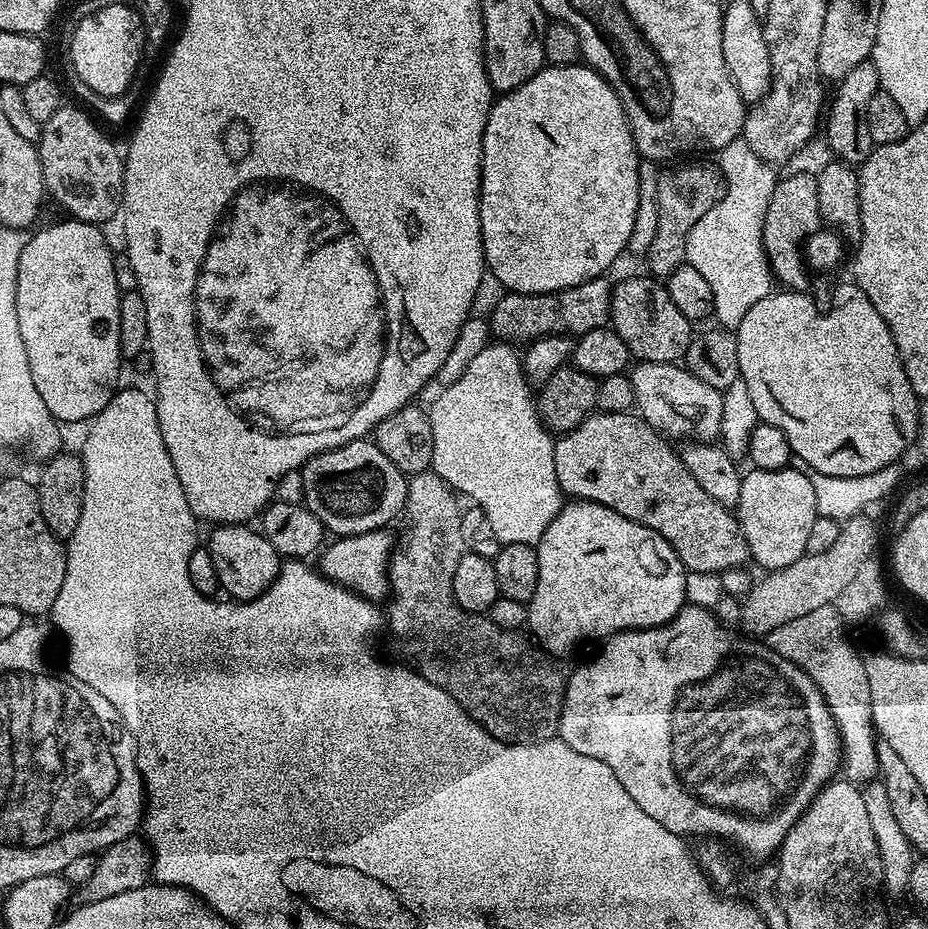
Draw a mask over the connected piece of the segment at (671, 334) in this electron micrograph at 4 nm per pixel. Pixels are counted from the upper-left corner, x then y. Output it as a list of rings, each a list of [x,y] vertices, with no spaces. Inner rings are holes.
[[[647,275],[644,276],[632,276],[629,280],[624,280],[621,284],[617,283],[613,287],[610,326],[618,334],[618,338],[622,338],[622,342],[626,342],[629,353],[637,361],[666,362],[667,364],[683,361],[694,335],[693,321],[688,320],[686,314],[682,314],[682,310],[678,310],[678,306],[674,306],[674,302],[670,302],[670,294],[663,283],[657,282]]]

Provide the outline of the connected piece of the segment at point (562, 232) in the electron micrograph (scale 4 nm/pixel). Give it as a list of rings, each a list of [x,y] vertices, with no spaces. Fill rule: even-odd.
[[[583,62],[575,64],[554,64],[541,68],[538,74],[534,74],[534,78],[530,78],[530,82],[522,82],[522,86],[518,86],[514,90],[503,93],[493,103],[490,114],[486,118],[486,130],[482,134],[482,170],[480,171],[480,233],[482,234],[482,246],[484,247],[484,262],[489,273],[496,275],[498,283],[512,294],[523,294],[526,296],[541,296],[544,292],[561,292],[564,288],[573,288],[587,280],[593,280],[595,276],[603,276],[609,270],[608,267],[619,258],[625,255],[628,243],[630,242],[630,232],[634,227],[635,214],[638,212],[638,196],[639,196],[639,164],[642,157],[636,152],[634,146],[634,138],[632,131],[628,125],[628,119],[624,113],[622,102],[618,98],[618,94],[604,81],[602,74],[598,74],[594,69],[589,68]]]

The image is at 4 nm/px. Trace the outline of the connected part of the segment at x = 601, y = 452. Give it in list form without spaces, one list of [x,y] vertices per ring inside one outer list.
[[[595,411],[576,428],[563,433],[555,441],[554,470],[558,474],[561,493],[565,497],[605,504],[610,510],[662,534],[670,542],[688,572],[721,574],[730,568],[749,563],[748,543],[740,533],[740,522],[729,509],[723,508],[686,470],[680,453],[656,429],[632,412]]]

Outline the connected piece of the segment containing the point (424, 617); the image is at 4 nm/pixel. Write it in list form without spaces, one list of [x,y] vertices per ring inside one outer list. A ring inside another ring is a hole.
[[[417,472],[409,479],[408,529],[388,565],[388,624],[392,627],[392,636],[400,643],[403,663],[426,678],[426,682],[434,682],[434,686],[446,690],[446,694],[450,694],[450,698],[454,698],[454,702],[458,702],[458,706],[462,706],[462,710],[466,710],[466,714],[470,714],[470,718],[474,718],[474,722],[482,725],[494,738],[507,744],[555,740],[564,705],[566,668],[560,665],[563,663],[531,635],[523,631],[502,630],[502,626],[488,619],[487,615],[462,610],[458,598],[454,598],[454,569],[458,566],[458,558],[462,558],[466,551],[459,502],[457,493],[437,472]]]

